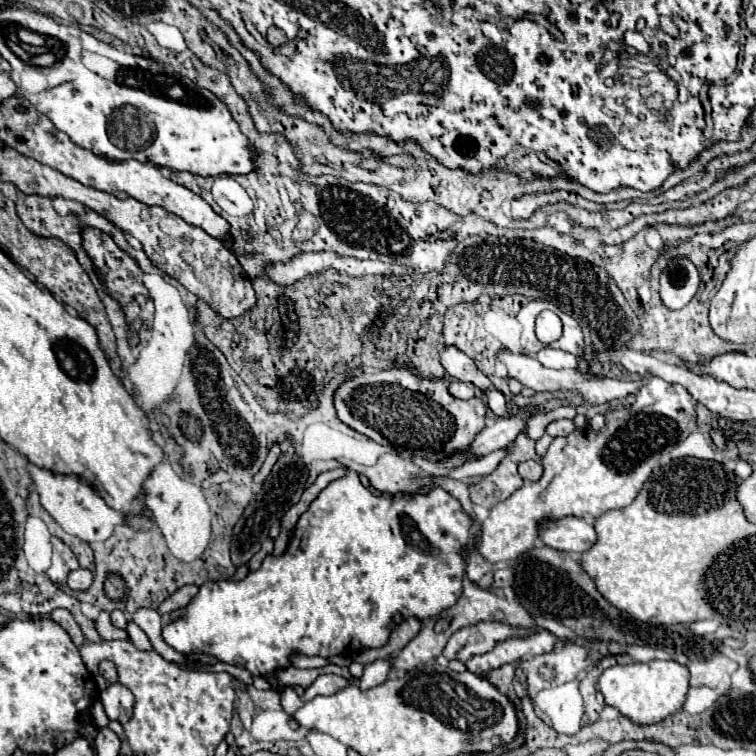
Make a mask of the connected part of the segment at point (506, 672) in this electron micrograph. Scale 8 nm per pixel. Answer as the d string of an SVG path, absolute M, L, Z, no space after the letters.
M504 664L504 666L500 666L500 668L492 670L492 672L488 672L488 680L490 680L490 682L492 682L500 692L504 692L504 694L512 700L512 704L514 704L514 708L516 708L516 716L518 716L518 722L520 722L520 730L518 730L518 736L516 736L516 744L520 746L520 744L524 744L524 734L526 734L526 716L524 716L524 712L522 712L520 698L516 696L514 686L512 686L514 670L516 670L516 664Z

